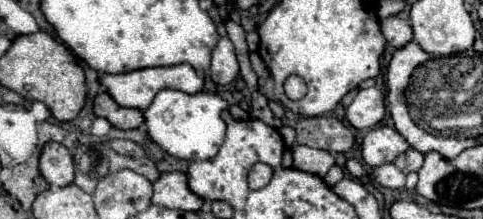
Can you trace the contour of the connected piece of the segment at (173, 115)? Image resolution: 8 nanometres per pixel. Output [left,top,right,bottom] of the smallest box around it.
[143,89,229,159]

